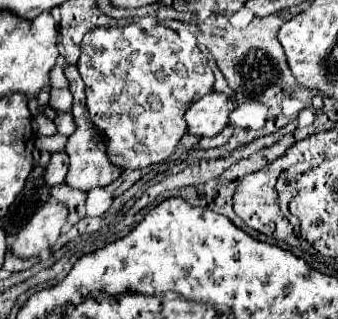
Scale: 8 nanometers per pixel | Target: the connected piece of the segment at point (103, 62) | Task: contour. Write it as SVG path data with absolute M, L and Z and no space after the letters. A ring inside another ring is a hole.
M145 17L133 19L133 23L125 27L95 27L93 31L87 31L81 41L77 65L85 81L85 103L91 121L105 139L109 161L119 169L143 169L165 161L187 133L187 123L183 119L185 111L191 103L207 95L215 81L205 53L195 43L185 41L181 33L159 21L145 21Z

